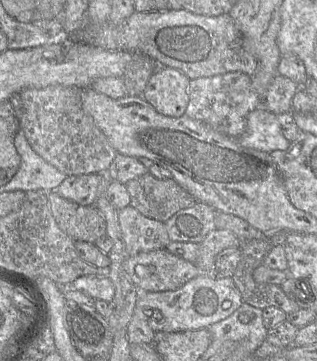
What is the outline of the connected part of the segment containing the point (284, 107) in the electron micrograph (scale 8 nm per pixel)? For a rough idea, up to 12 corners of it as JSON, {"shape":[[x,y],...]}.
{"shape":[[276,75],[263,106],[290,118],[292,99],[300,85]]}

